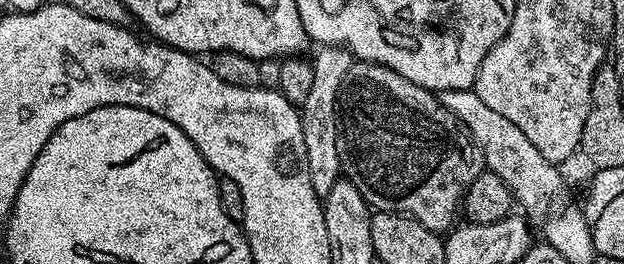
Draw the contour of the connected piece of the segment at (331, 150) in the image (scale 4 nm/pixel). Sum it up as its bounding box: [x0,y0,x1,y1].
[300,45,355,198]

